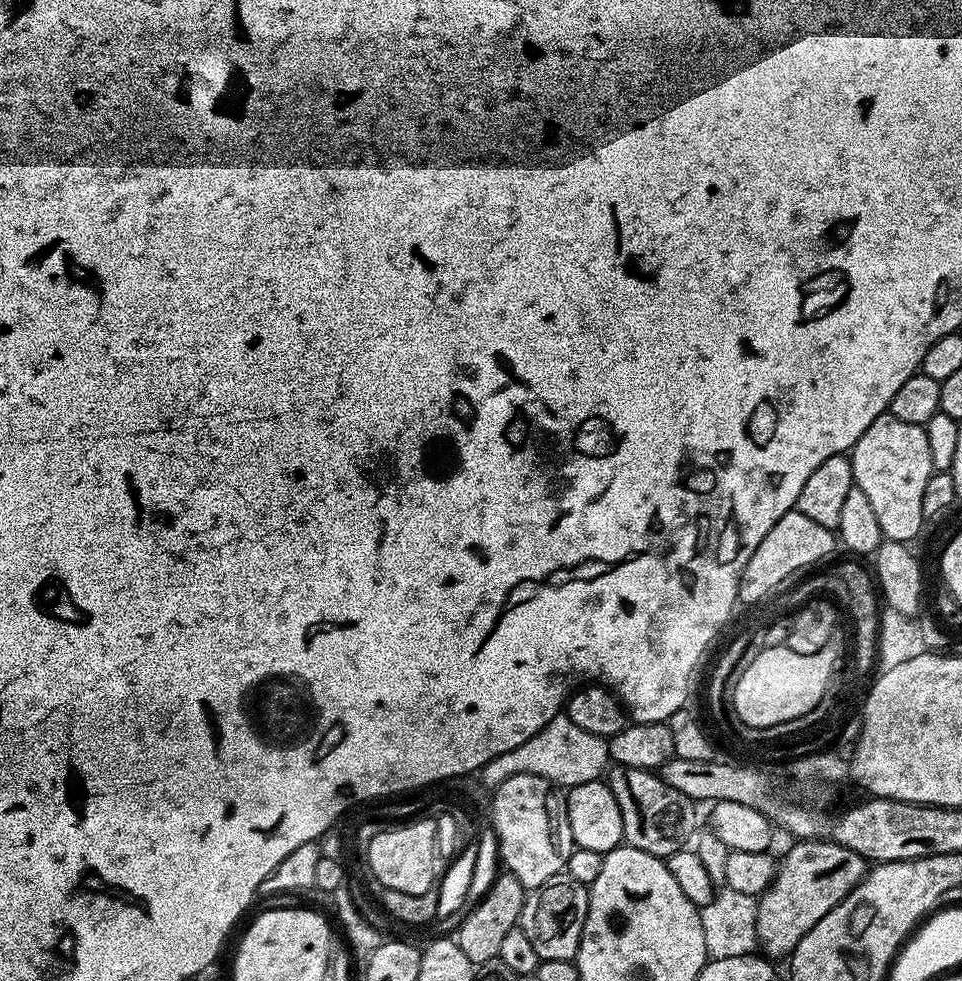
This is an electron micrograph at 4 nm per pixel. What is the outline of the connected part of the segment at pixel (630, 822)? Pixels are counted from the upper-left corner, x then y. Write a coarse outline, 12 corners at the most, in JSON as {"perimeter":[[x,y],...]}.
{"perimeter":[[655,771],[606,783],[627,847],[667,858],[697,831],[697,805]]}

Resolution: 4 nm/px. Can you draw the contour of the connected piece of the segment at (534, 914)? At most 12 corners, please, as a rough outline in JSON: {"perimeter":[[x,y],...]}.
{"perimeter":[[561,874],[527,893],[518,926],[541,960],[575,960],[588,888]]}

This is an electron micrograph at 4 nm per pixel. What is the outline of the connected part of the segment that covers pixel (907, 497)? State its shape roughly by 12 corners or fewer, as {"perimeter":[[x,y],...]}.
{"perimeter":[[874,418],[850,449],[885,540],[926,524],[924,425]]}

